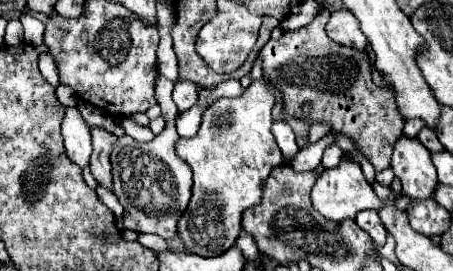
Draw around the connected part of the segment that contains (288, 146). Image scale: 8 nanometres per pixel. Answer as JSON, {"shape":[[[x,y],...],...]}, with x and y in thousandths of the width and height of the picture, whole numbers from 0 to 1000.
{"shape":[[[618,446],[618,454],[600,454],[600,498],[609,506],[623,565],[627,565],[627,587],[640,579],[640,572],[653,572],[653,520],[649,520],[649,483],[636,454]]]}

